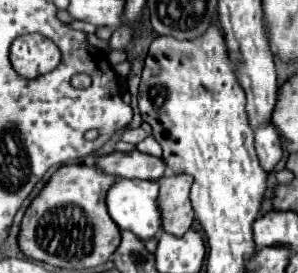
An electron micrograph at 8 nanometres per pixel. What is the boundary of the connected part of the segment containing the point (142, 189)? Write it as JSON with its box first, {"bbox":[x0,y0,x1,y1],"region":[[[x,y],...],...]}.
{"bbox":[105,179,161,241],"region":[[[117,179],[105,197],[107,211],[119,229],[129,229],[147,241],[161,229],[157,193],[155,181]]]}

